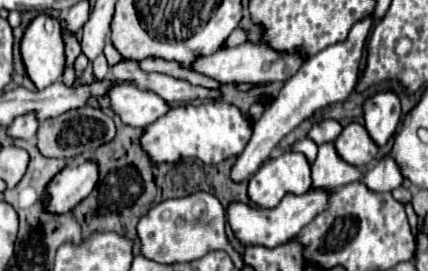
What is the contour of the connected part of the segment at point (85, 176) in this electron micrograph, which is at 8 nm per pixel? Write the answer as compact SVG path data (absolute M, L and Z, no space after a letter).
M85 161L79 167L65 167L45 189L41 199L45 203L45 211L53 211L53 215L69 213L93 191L97 177L97 165L93 161Z

